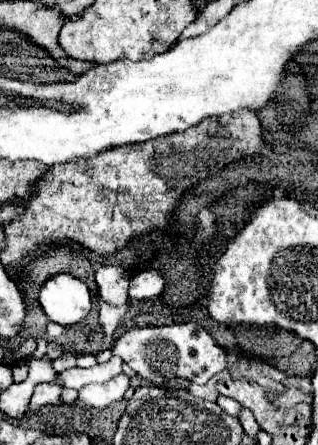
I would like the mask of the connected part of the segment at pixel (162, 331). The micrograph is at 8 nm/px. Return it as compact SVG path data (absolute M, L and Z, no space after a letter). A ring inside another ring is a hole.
M195 322L127 330L113 344L111 352L121 356L123 362L127 362L139 376L159 386L169 378L187 378L195 384L205 384L227 366L227 352Z

